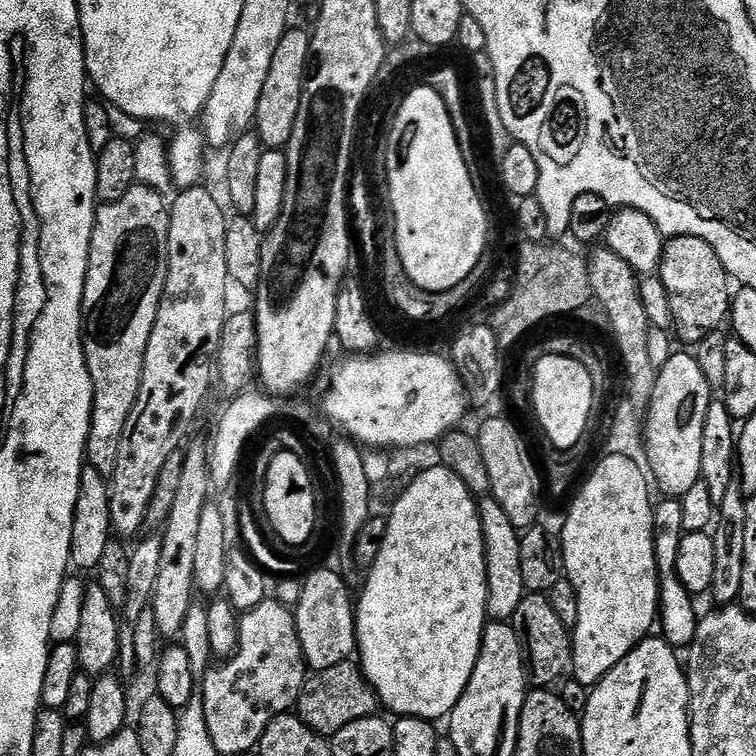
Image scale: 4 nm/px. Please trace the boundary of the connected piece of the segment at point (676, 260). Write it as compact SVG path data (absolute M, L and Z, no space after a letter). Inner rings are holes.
M693 236L671 237L664 245L658 277L664 284L665 294L669 296L675 331L680 331L682 339L689 340L692 344L700 344L713 329L719 329L729 319L734 292L732 288L728 289L730 277L710 242ZM692 296L700 296L700 301L696 304L697 309L688 308ZM703 319L708 320L709 325L704 324Z

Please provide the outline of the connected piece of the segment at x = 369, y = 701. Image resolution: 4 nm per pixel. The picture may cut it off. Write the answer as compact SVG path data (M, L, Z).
M345 660L342 663L326 669L303 687L296 704L297 715L303 723L316 734L328 738L344 728L346 724L360 717L375 715L380 703L376 694L364 679L363 669L354 660Z

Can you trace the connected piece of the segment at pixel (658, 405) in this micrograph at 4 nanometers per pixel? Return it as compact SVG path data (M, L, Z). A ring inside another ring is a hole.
M684 352L670 357L664 365L660 364L657 371L657 385L654 386L653 400L649 404L646 423L642 428L643 446L648 453L647 471L655 487L660 487L664 491L663 495L668 498L683 497L701 479L703 424L706 422L707 410L714 401L712 388L703 380L703 376L703 366Z

